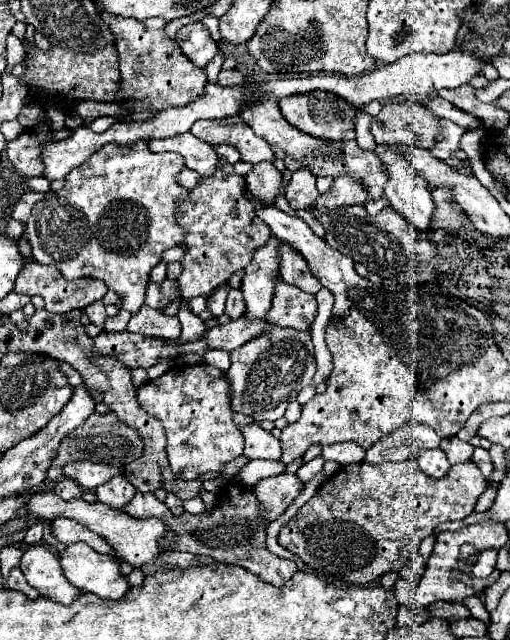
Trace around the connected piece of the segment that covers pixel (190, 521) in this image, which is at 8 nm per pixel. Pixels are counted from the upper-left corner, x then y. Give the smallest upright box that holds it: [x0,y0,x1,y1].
[126,482,298,585]

